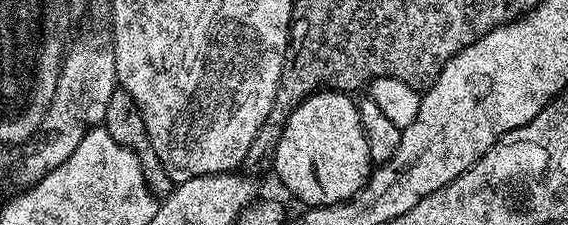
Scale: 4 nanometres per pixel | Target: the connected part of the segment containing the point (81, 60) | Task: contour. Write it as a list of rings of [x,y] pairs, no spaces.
[[[111,28],[84,29],[76,37],[76,42],[67,46],[64,64],[60,66],[58,87],[46,119],[42,119],[36,136],[23,146],[24,158],[20,161],[21,186],[31,187],[38,184],[50,171],[62,167],[70,155],[78,148],[78,143],[86,139],[91,129],[99,129],[106,119],[106,106],[110,95],[118,88],[116,68],[114,67],[114,43]]]

